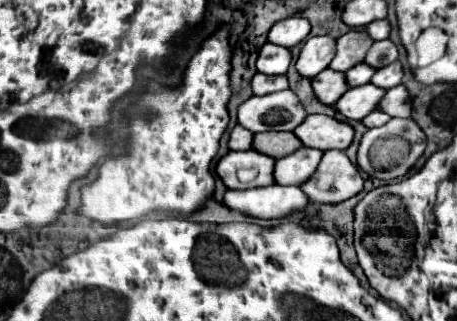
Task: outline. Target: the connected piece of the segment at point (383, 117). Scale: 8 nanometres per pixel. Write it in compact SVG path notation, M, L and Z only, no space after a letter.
M375 109L373 113L369 113L369 115L363 119L363 123L365 123L367 127L381 127L381 125L385 125L389 119L391 119L391 117L389 117L387 113L383 113L381 109Z

